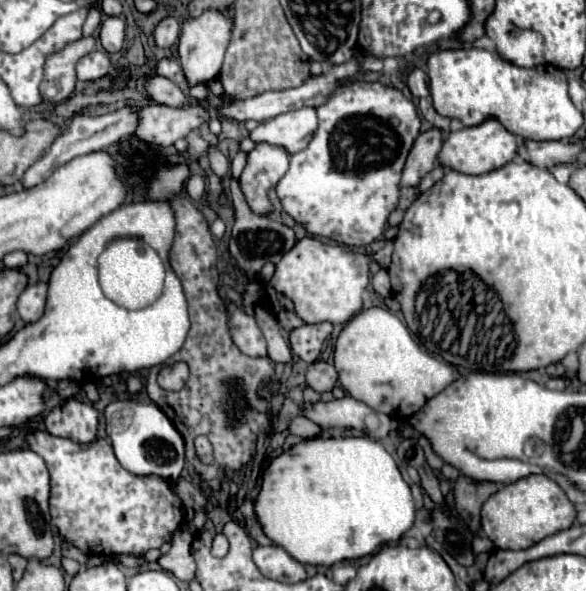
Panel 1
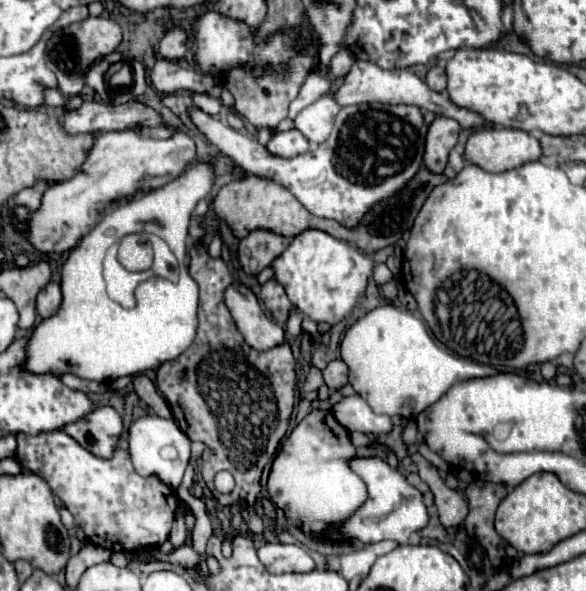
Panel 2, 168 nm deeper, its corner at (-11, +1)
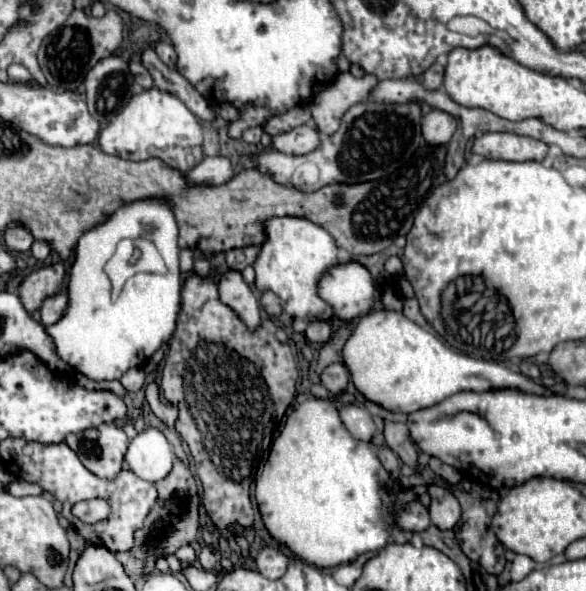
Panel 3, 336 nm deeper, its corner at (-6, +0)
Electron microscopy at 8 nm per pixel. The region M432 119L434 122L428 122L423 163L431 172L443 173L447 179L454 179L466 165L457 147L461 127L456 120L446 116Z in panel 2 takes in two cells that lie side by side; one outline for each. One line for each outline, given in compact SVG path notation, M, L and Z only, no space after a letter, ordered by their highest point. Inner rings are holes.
M434 116L432 119L434 122L428 122L423 163L431 172L443 173L450 151L458 148L461 127L456 120L446 116Z
M458 148L452 149L448 157L448 163L445 166L445 170L443 170L443 174L445 174L447 179L454 179L454 177L464 169L464 165L466 165L466 161L463 159L462 152L460 152Z

